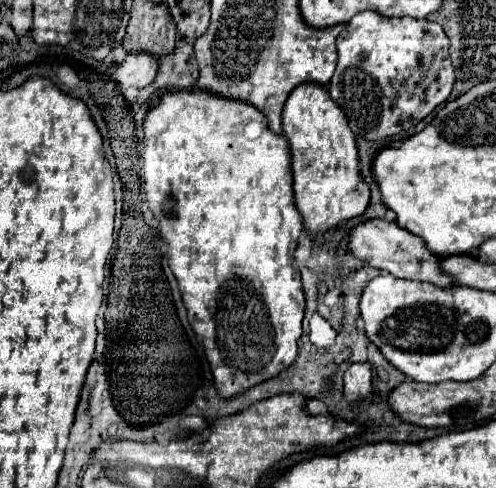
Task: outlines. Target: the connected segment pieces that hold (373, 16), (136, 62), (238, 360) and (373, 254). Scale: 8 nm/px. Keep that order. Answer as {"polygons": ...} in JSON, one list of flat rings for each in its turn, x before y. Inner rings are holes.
{"polygons":[[[374,10,356,14,348,22,346,30,336,38,338,66,328,84,330,96,348,116,352,132,364,140,382,140,410,130,438,104,446,102,454,86,454,68,450,64,448,46,446,34,436,22,416,18,388,18]],[[150,52,128,54,124,62,108,74,120,84,122,92,126,92,128,88,146,88,158,74,158,56,150,56]],[[188,88,188,90,174,90,160,98,156,106,152,106,144,118,144,178,146,178,146,198,152,214,160,220,162,238,168,244,168,262,170,270,174,272,182,300,188,310,188,320,196,332,198,342,206,350,206,358,212,366,212,374,216,380,218,394,222,398,236,396,268,378,274,378,284,368,288,368,298,354,298,338,302,336,302,318,304,318,304,292,300,282,300,272,294,266,294,250,298,244,298,236,304,228,302,216,294,202,294,188,292,188,292,168,290,168,290,144,284,134,276,134,268,128,266,116,252,104,244,100,224,98,220,94,202,90,202,88],[258,124,260,130,250,134,250,126]],[[372,218,372,220,366,220,358,226,354,226,348,236,348,250,362,264,370,264,372,268,386,270,396,278,420,280,420,282,430,282,430,284,438,284,438,286,450,286,450,280,446,280,446,276,442,276,442,272,438,272,438,268,434,268,434,260,438,260,438,258,430,250,426,250,422,240,418,240,418,236,398,228,396,222]]]}

